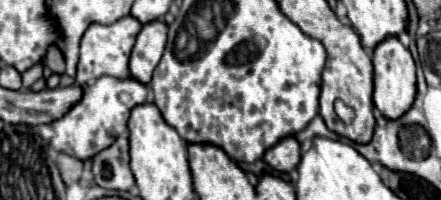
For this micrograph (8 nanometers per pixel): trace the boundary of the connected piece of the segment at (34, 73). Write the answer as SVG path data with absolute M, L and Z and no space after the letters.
M35 64L33 68L29 68L29 70L23 74L23 88L29 90L31 84L33 84L35 80L39 80L41 76L43 76L43 66L41 66L41 64Z

